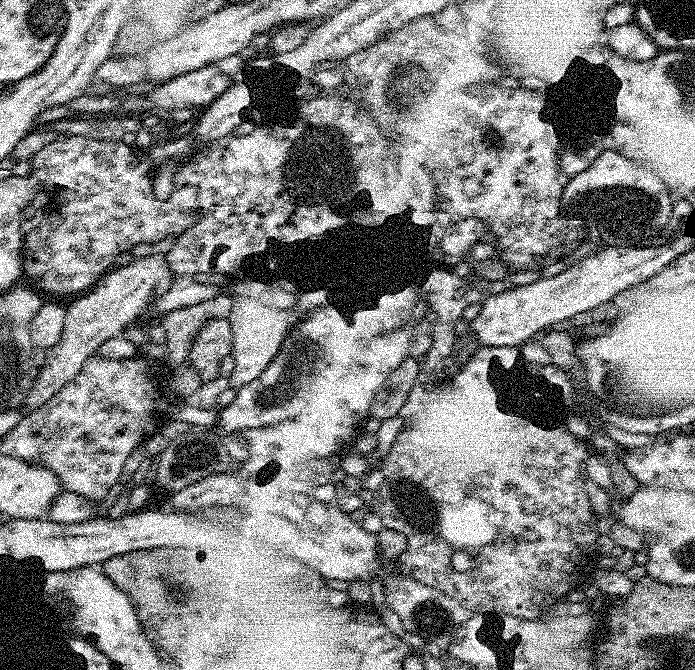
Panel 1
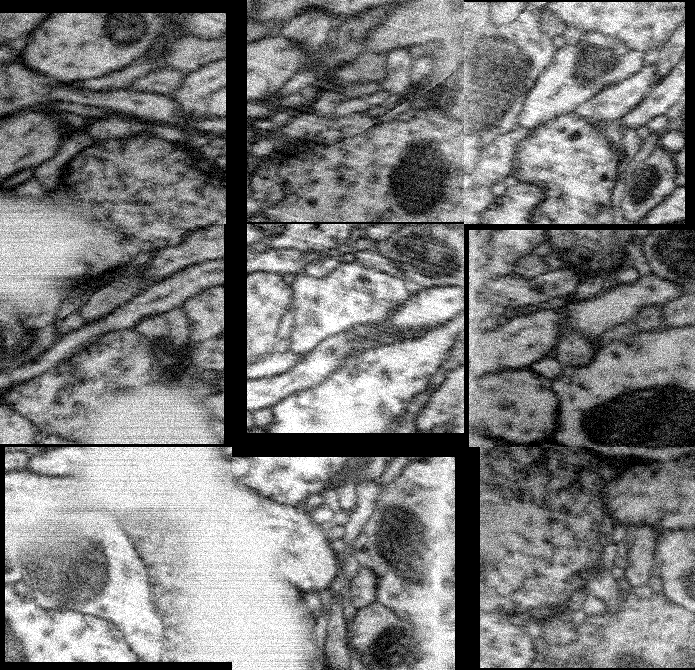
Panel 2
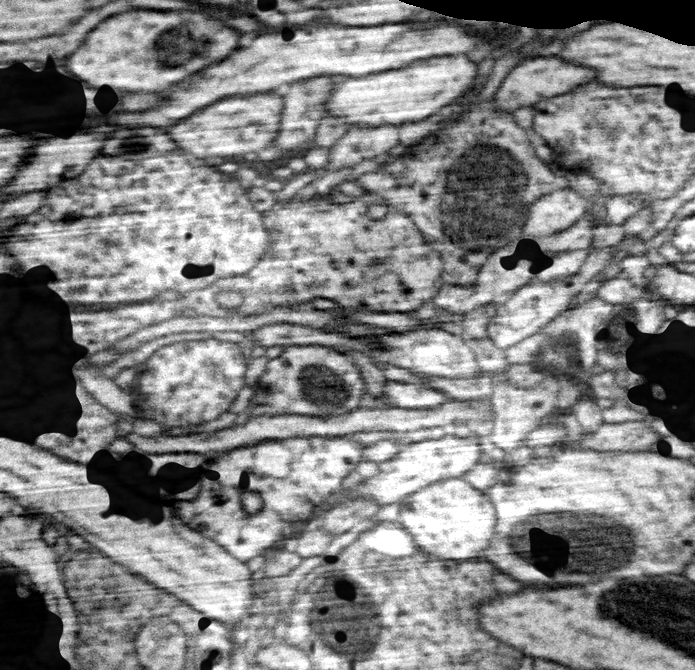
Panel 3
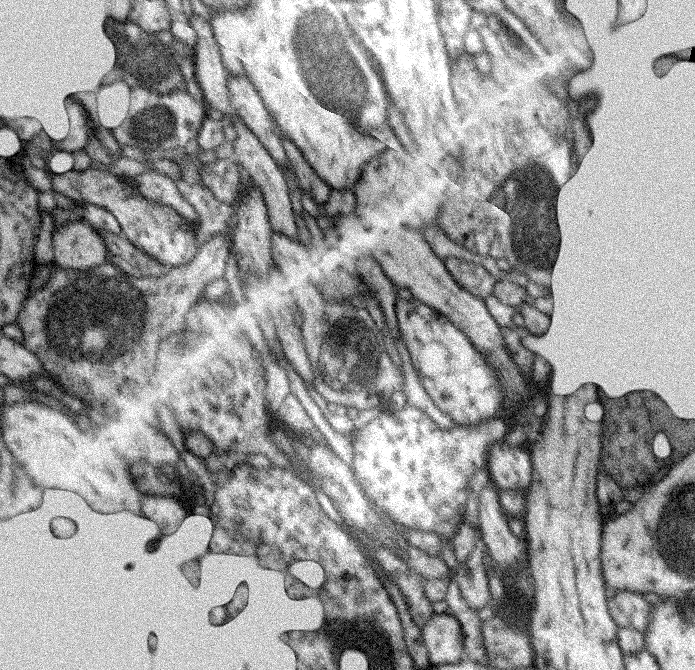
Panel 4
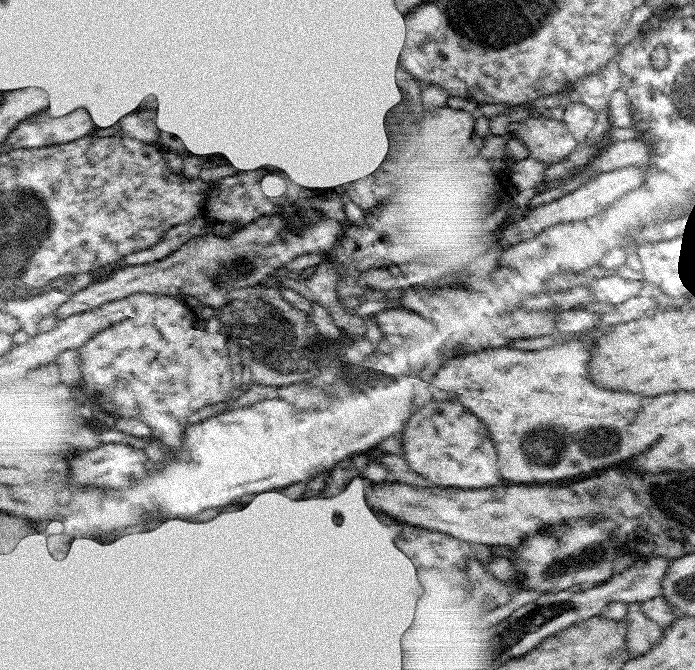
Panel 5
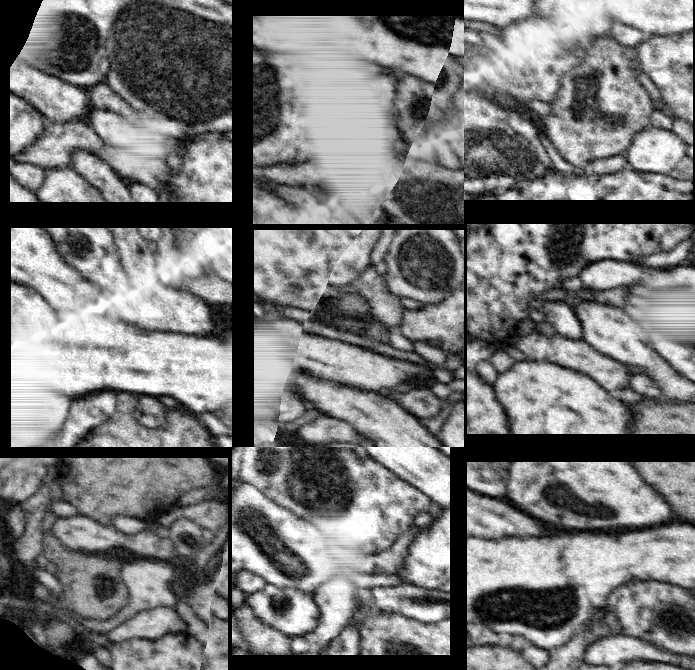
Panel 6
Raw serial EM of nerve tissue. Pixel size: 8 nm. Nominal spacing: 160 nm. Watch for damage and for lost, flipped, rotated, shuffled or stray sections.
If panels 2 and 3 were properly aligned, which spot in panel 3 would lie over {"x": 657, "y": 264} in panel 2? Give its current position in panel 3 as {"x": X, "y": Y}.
{"x": 618, "y": 391}

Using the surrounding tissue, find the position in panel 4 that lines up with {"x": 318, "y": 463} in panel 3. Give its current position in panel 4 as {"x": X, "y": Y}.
{"x": 417, "y": 319}

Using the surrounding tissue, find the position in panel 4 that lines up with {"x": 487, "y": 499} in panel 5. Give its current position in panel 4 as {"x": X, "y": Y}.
{"x": 416, "y": 136}

